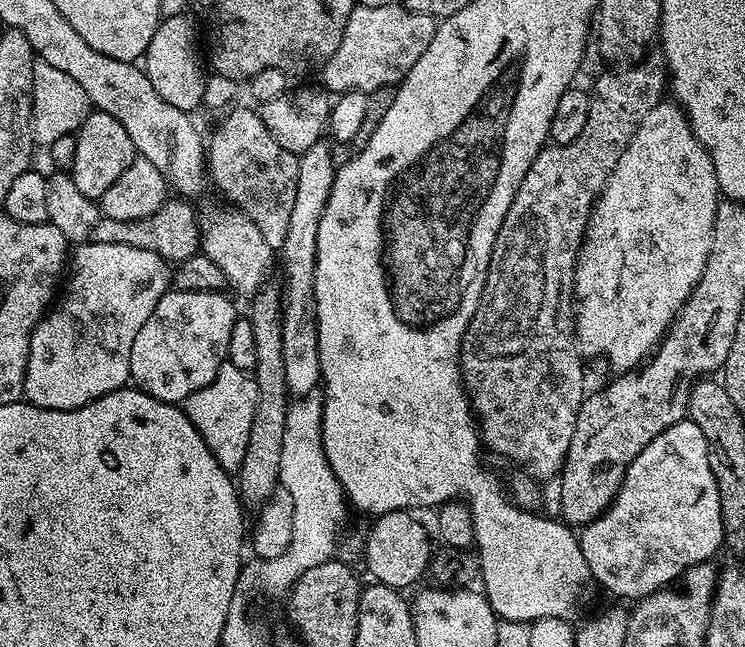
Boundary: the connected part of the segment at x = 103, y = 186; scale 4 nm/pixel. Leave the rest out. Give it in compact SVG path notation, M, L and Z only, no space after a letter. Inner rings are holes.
M89 111L86 119L80 123L74 133L76 149L72 152L72 168L70 175L78 186L79 193L86 198L99 201L100 196L118 182L122 170L130 166L137 159L134 142L130 142L130 134L122 130L122 122L118 118L110 118L105 112Z

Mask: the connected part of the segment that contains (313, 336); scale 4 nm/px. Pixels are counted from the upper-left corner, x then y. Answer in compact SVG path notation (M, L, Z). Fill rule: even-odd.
M309 143L299 153L298 195L294 197L294 210L290 213L290 230L286 230L286 242L278 250L279 267L280 264L284 267L280 310L282 334L278 341L278 349L280 348L278 360L286 366L286 386L289 393L296 398L308 396L321 383L314 298L316 239L320 215L330 198L330 190L338 167L337 161L332 161L330 145L311 144Z

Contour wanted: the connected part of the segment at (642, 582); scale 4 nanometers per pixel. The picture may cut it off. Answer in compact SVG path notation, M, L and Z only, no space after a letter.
M687 418L678 421L677 424L670 426L666 430L662 430L662 434L658 434L658 438L654 438L654 442L650 442L650 446L646 446L646 450L642 450L642 454L638 454L634 458L634 462L626 470L624 481L608 511L602 513L592 523L583 525L578 539L582 550L582 558L586 558L586 566L590 566L590 574L593 581L599 587L601 584L606 591L613 592L616 596L625 596L631 602L637 602L660 589L665 589L673 583L671 580L675 576L676 579L681 577L686 569L693 565L711 561L713 559L712 555L718 550L721 551L724 542L724 527L722 526L722 514L720 513L720 503L718 502L718 486L714 482L714 470L710 470L710 454L708 453L706 438L702 434L702 430L698 430L698 426L694 426L694 422Z

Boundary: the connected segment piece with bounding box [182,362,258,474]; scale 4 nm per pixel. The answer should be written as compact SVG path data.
M224 363L218 370L214 382L202 390L187 396L182 401L185 414L194 422L198 434L210 446L214 458L229 474L239 473L246 458L246 446L250 442L250 426L254 422L254 406L258 402L258 386L251 375L244 373L239 364Z

